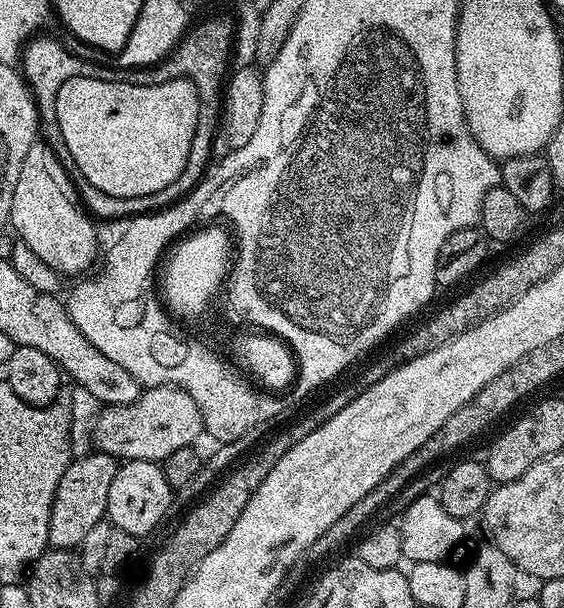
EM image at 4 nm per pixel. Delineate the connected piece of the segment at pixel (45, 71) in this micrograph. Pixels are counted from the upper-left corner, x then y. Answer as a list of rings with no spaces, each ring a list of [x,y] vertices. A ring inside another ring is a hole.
[[[35,36],[26,43],[26,47],[22,51],[21,65],[23,64],[23,68],[21,67],[21,72],[37,105],[42,141],[48,143],[61,162],[61,166],[71,174],[76,171],[76,166],[71,159],[67,144],[64,143],[63,132],[60,131],[58,117],[55,114],[55,96],[58,95],[59,88],[67,80],[73,78],[89,78],[105,80],[108,83],[121,83],[120,68],[111,64],[105,66],[97,62],[83,60],[69,52],[59,41],[41,37]]]

